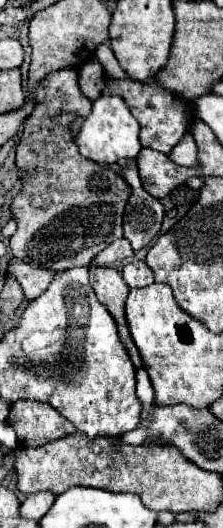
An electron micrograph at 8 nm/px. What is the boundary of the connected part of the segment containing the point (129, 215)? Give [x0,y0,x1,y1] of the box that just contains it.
[122,163,164,251]

